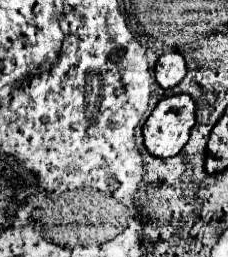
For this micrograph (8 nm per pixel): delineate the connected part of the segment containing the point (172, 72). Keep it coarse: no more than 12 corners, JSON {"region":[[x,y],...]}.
{"region":[[166,53],[156,63],[156,83],[176,87],[186,75],[180,53]]}

